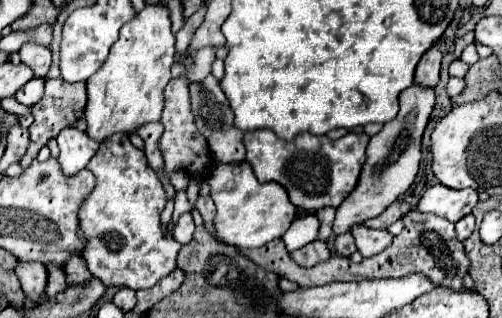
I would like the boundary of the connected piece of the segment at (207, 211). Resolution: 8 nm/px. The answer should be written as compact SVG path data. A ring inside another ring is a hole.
M206 196L206 198L198 198L198 202L196 202L196 210L202 214L202 218L204 218L204 226L208 228L208 232L210 232L210 236L214 238L214 240L218 240L216 238L216 230L214 230L214 224L212 224L212 220L214 220L214 214L216 214L216 208L214 208L214 202L212 202L212 198L210 196Z

